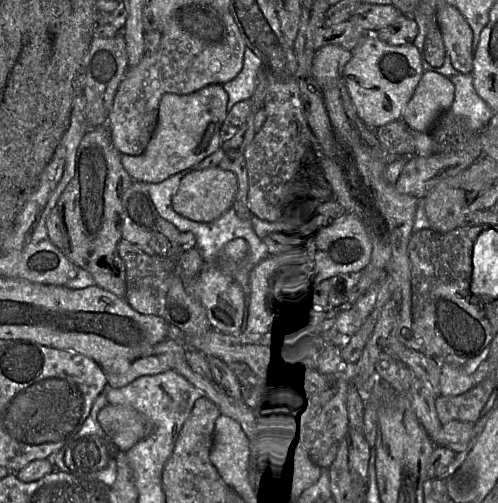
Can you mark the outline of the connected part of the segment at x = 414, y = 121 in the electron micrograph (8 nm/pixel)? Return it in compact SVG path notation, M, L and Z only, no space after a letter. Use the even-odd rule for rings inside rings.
M424 72L402 119L414 131L429 133L439 117L450 110L455 99L455 87L449 77Z

